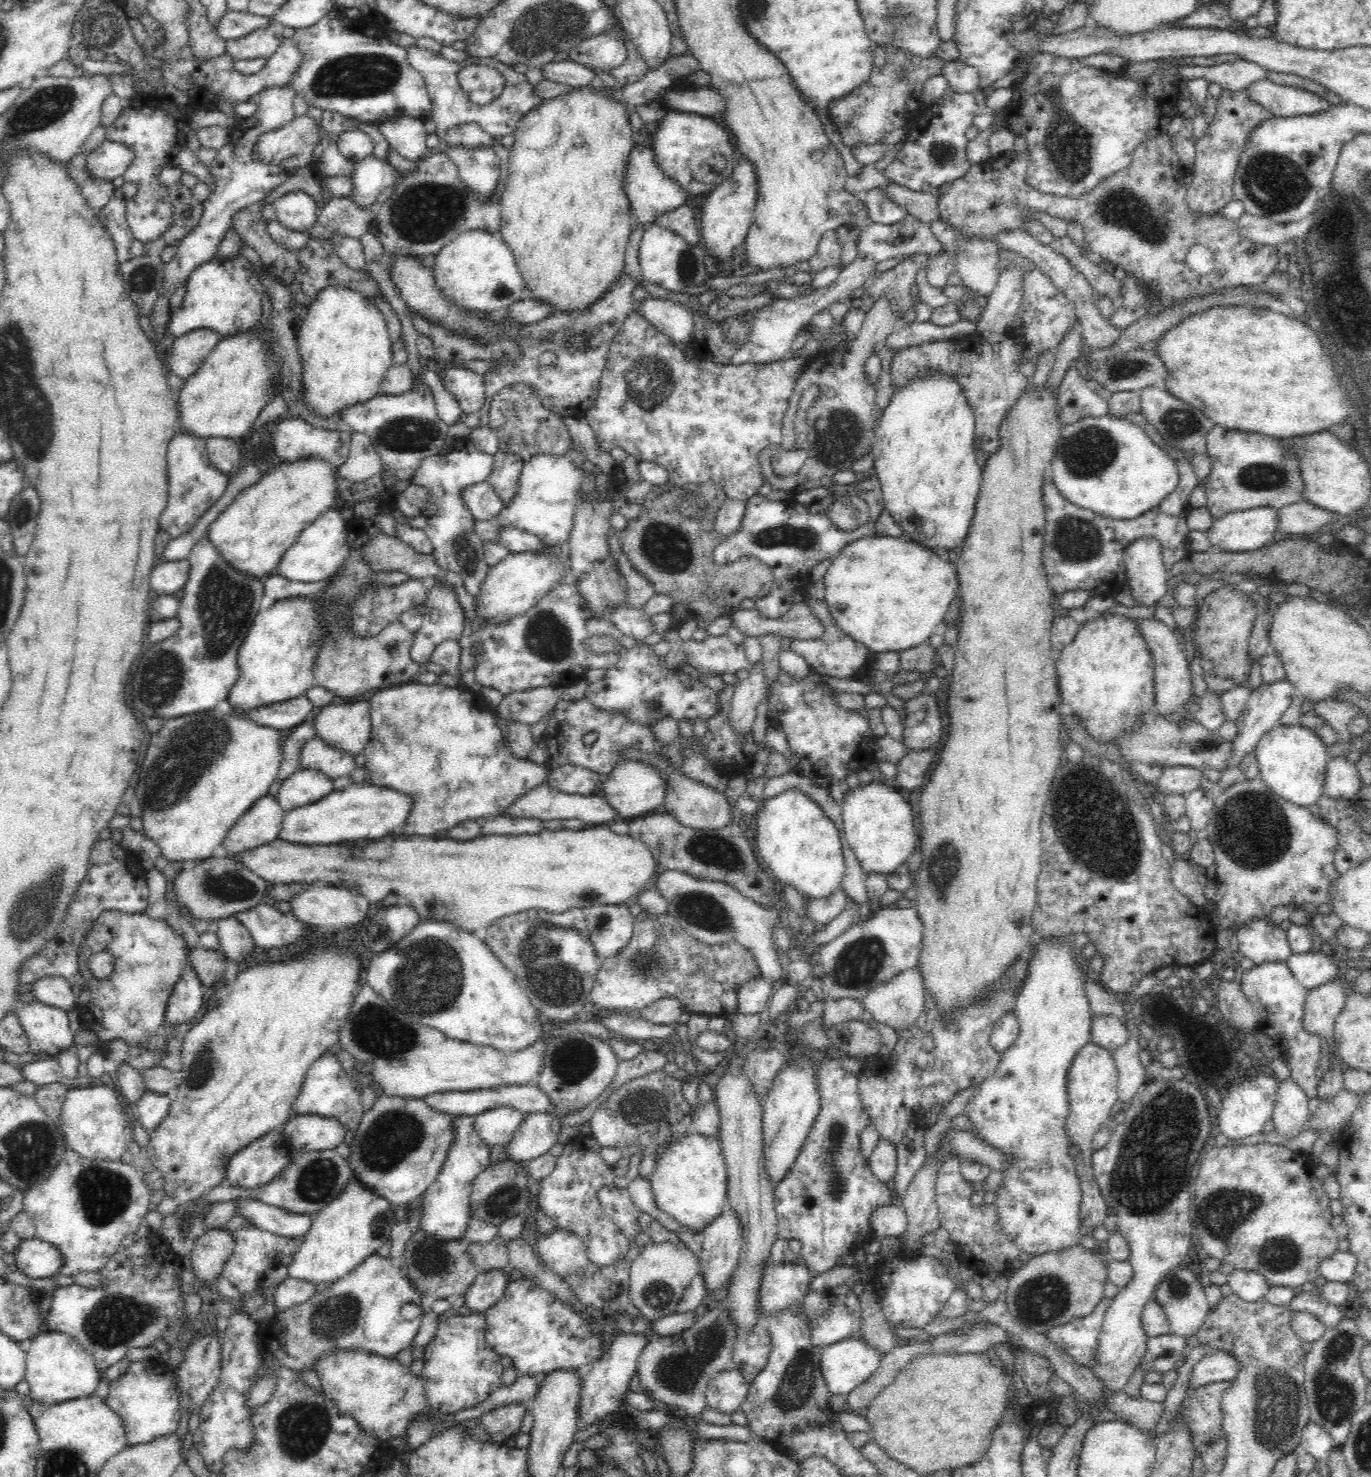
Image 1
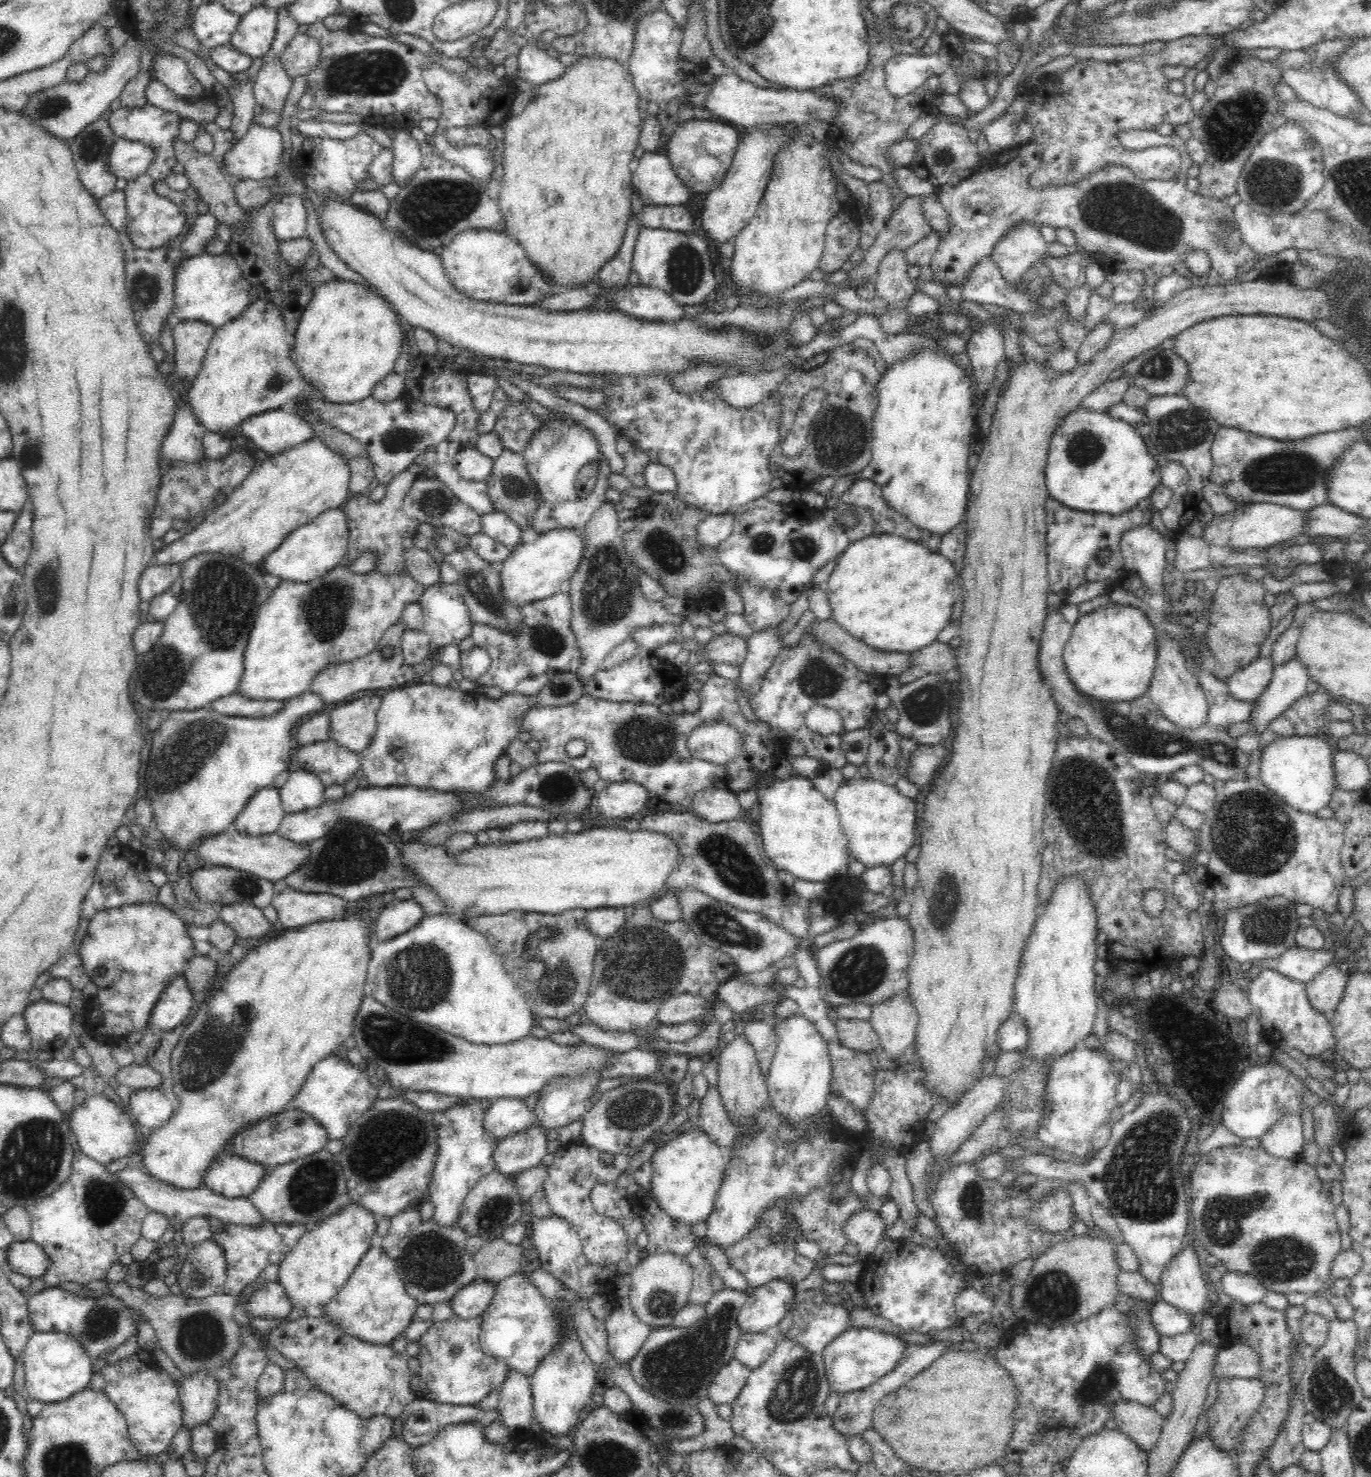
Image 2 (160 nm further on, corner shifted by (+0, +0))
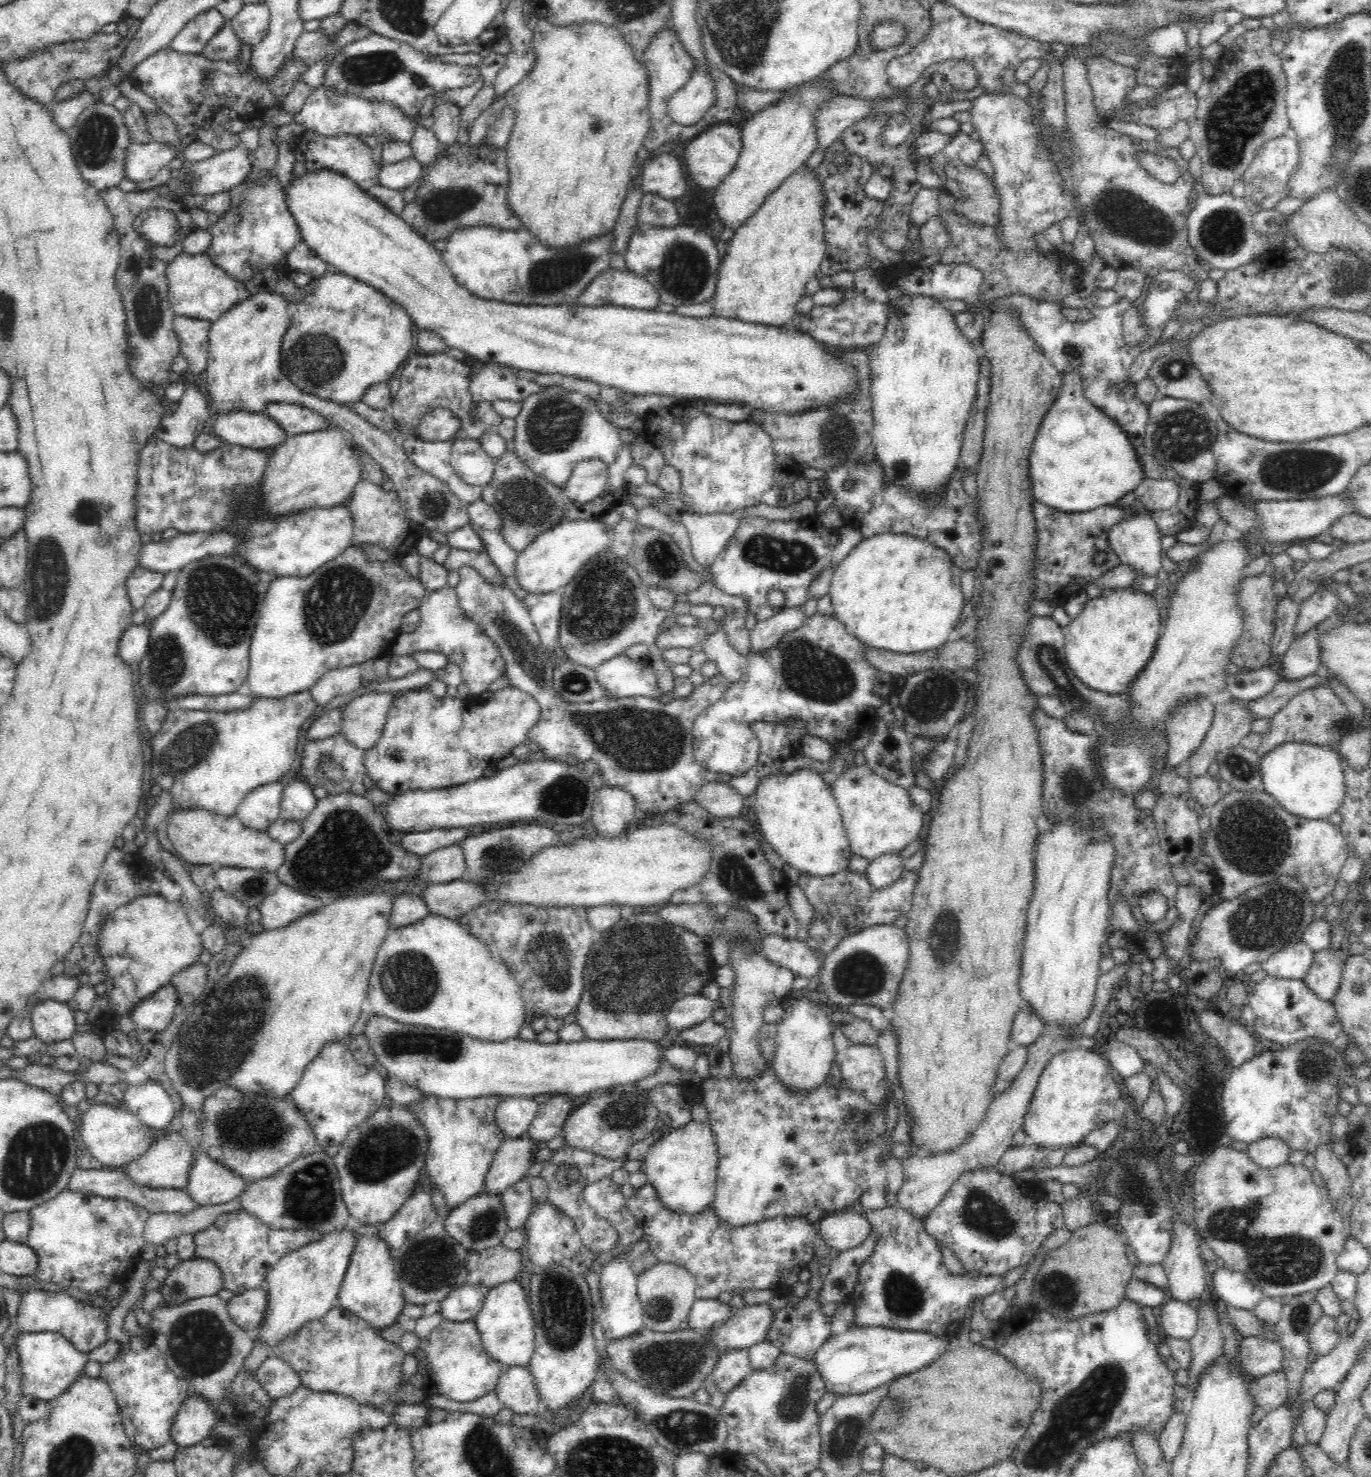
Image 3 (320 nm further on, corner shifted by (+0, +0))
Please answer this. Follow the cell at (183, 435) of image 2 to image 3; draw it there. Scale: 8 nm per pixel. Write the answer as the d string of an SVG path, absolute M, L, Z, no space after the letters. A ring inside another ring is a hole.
M189 376L184 380L184 392L177 403L178 408L160 420L153 436L178 448L192 447L195 436L202 433L213 412L209 398Z

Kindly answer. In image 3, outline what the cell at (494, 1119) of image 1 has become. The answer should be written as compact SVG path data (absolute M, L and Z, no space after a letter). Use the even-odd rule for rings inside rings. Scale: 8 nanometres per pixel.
M510 1096L496 1107L495 1119L506 1137L525 1136L528 1126L538 1114L539 1104L530 1096Z

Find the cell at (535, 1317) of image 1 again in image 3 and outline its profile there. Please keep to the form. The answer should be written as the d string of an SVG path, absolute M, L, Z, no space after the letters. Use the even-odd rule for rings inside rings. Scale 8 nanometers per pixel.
M516 1279L487 1289L482 1308L473 1318L484 1350L506 1367L527 1366L534 1350L534 1331L528 1298Z

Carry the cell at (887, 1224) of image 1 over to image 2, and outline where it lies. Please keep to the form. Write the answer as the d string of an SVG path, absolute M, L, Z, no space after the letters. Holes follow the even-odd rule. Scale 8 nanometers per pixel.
M878 1209L874 1212L870 1210L859 1210L854 1212L842 1228L842 1233L846 1235L846 1240L854 1243L858 1248L857 1260L865 1261L871 1253L877 1248L877 1244L880 1243L880 1234L884 1232L884 1222L882 1221L881 1215L878 1213Z

